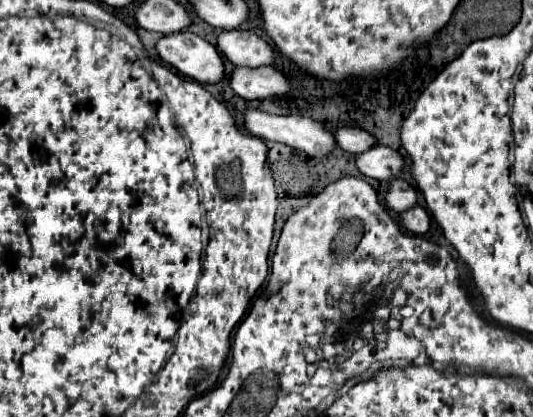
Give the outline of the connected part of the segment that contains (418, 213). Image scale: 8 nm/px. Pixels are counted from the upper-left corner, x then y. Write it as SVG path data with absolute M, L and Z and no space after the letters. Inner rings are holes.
M421 206L405 210L403 214L399 214L399 220L413 234L425 234L431 228L431 216Z

